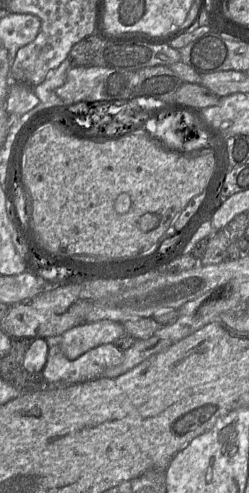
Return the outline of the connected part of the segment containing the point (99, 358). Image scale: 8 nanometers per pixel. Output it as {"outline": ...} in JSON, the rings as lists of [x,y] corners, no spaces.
{"outline":[[[57,340],[50,341],[48,357],[42,370],[41,377],[46,385],[67,385],[81,383],[101,377],[107,369],[119,365],[124,351],[113,343],[102,344],[92,348],[76,359],[68,359],[60,350]]]}

